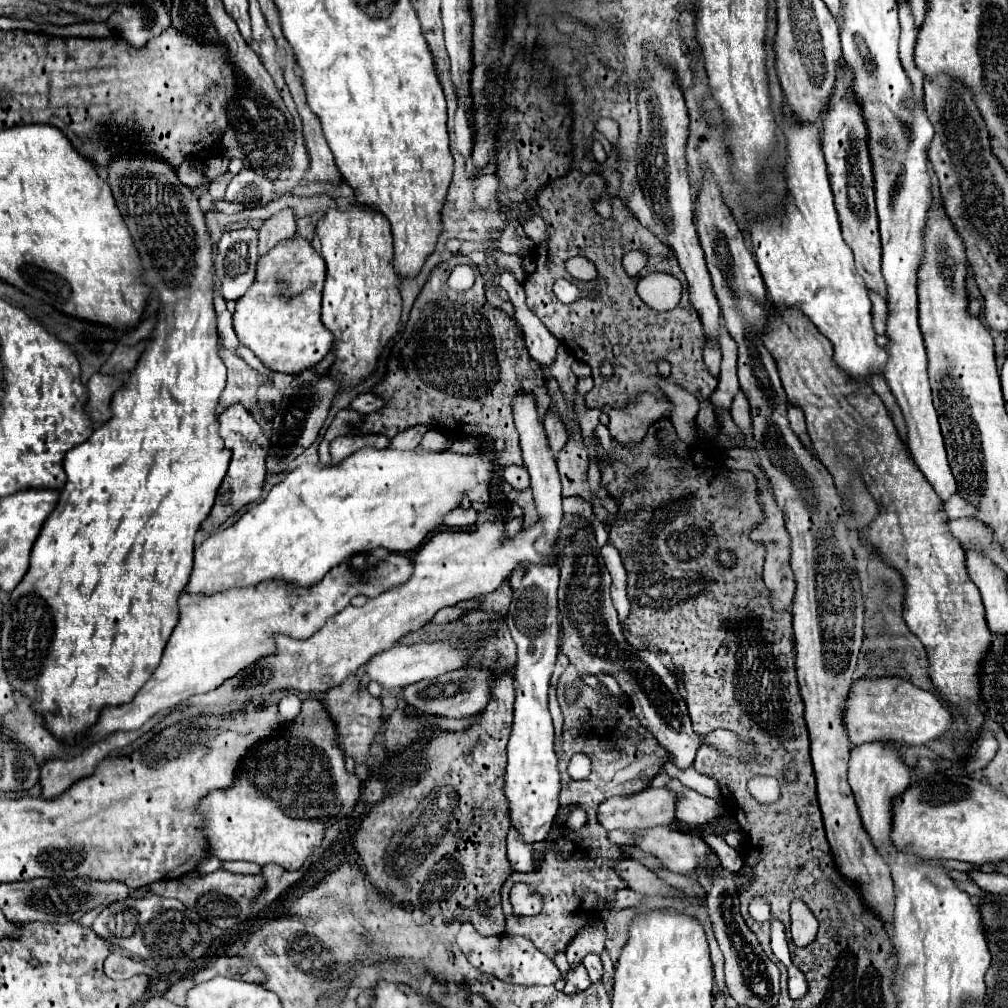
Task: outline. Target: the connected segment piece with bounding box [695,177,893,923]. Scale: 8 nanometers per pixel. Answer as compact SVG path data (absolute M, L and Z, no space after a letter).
M711 177L705 181L699 193L695 221L725 327L739 347L737 375L741 391L751 405L757 459L771 481L775 501L785 515L785 525L791 535L791 569L797 581L791 609L795 629L795 667L799 691L805 703L811 759L817 777L817 797L827 841L833 847L833 857L839 871L853 883L859 883L865 903L879 913L883 923L891 923L893 879L889 865L875 851L875 847L871 847L871 839L863 831L859 811L847 783L851 749L843 719L847 693L853 683L853 673L865 635L865 607L855 571L855 557L847 541L849 531L843 517L843 499L825 465L811 455L791 431L787 419L789 403L779 379L777 363L761 341L761 333L767 325L767 289L761 279L761 271L757 269L757 261L753 253L747 251L743 235Z

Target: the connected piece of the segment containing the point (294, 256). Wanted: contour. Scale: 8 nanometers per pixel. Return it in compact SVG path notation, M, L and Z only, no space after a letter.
M289 239L285 243L275 245L265 257L257 263L257 275L247 293L237 301L237 309L233 313L233 327L239 341L249 347L261 363L277 373L297 375L303 369L315 367L327 351L333 347L333 335L321 323L321 291L325 281L325 261L311 247L311 243L303 239Z

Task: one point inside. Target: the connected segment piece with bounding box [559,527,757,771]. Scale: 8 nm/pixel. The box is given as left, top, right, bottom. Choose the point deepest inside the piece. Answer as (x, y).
(592, 639)

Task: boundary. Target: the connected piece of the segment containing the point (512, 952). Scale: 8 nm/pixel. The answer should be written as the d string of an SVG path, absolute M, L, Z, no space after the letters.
M467 921L467 923L461 923L461 929L457 933L457 945L467 955L467 959L471 961L471 965L475 965L477 969L481 969L485 973L491 973L497 979L507 981L507 983L519 983L519 985L553 985L557 979L561 979L561 973L555 967L555 963L547 955L543 955L543 951L539 951L525 937L517 937L517 935L515 937L509 937L509 935L483 937Z

